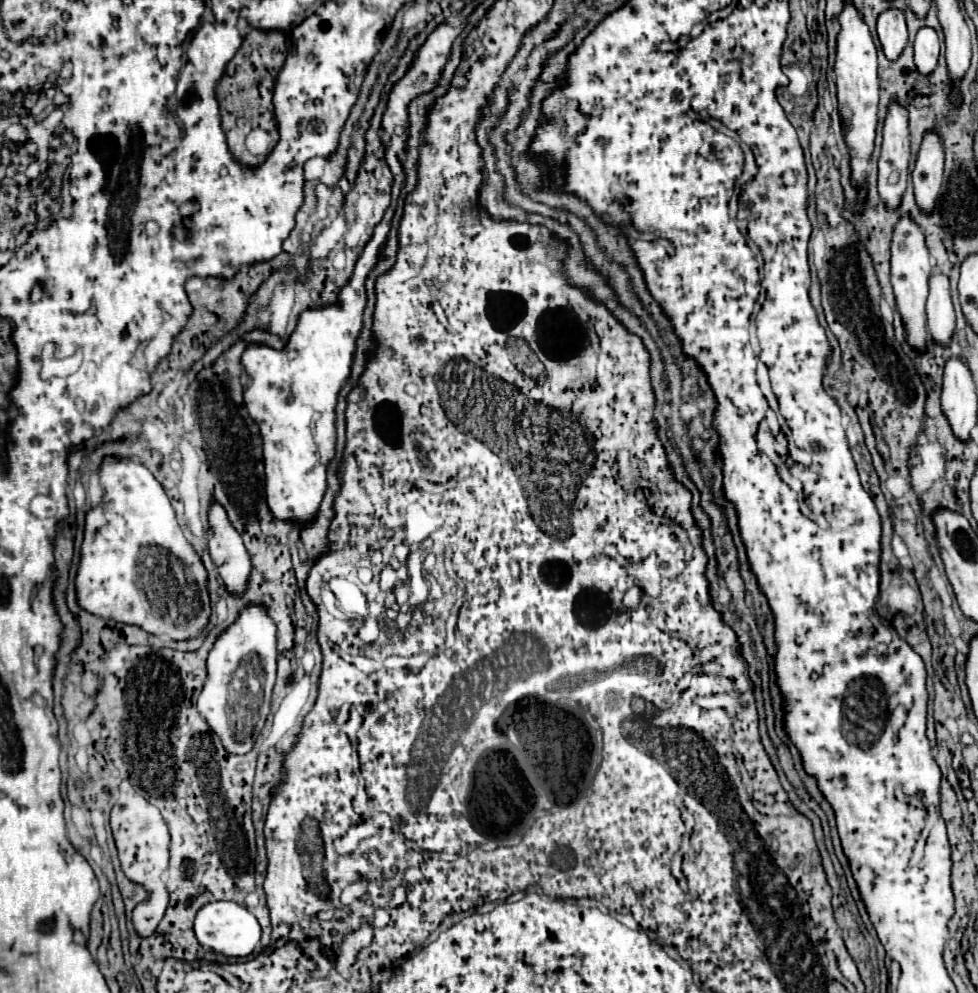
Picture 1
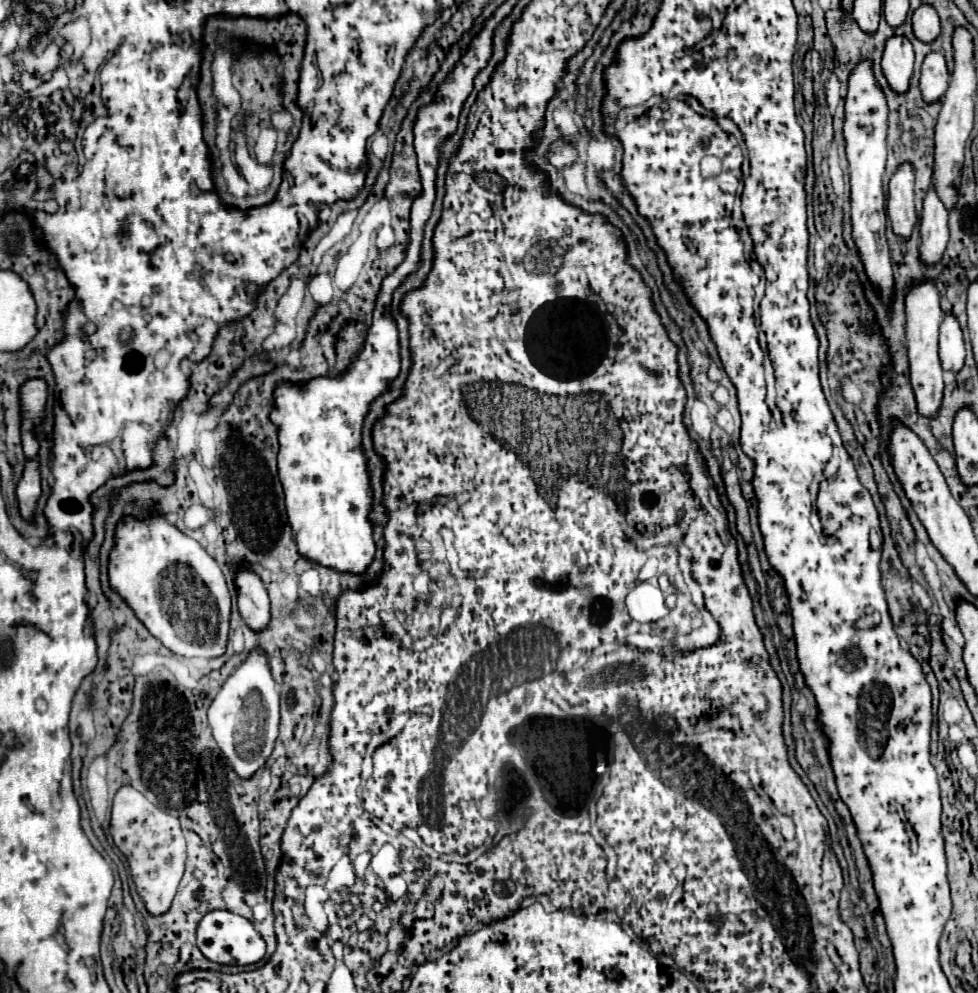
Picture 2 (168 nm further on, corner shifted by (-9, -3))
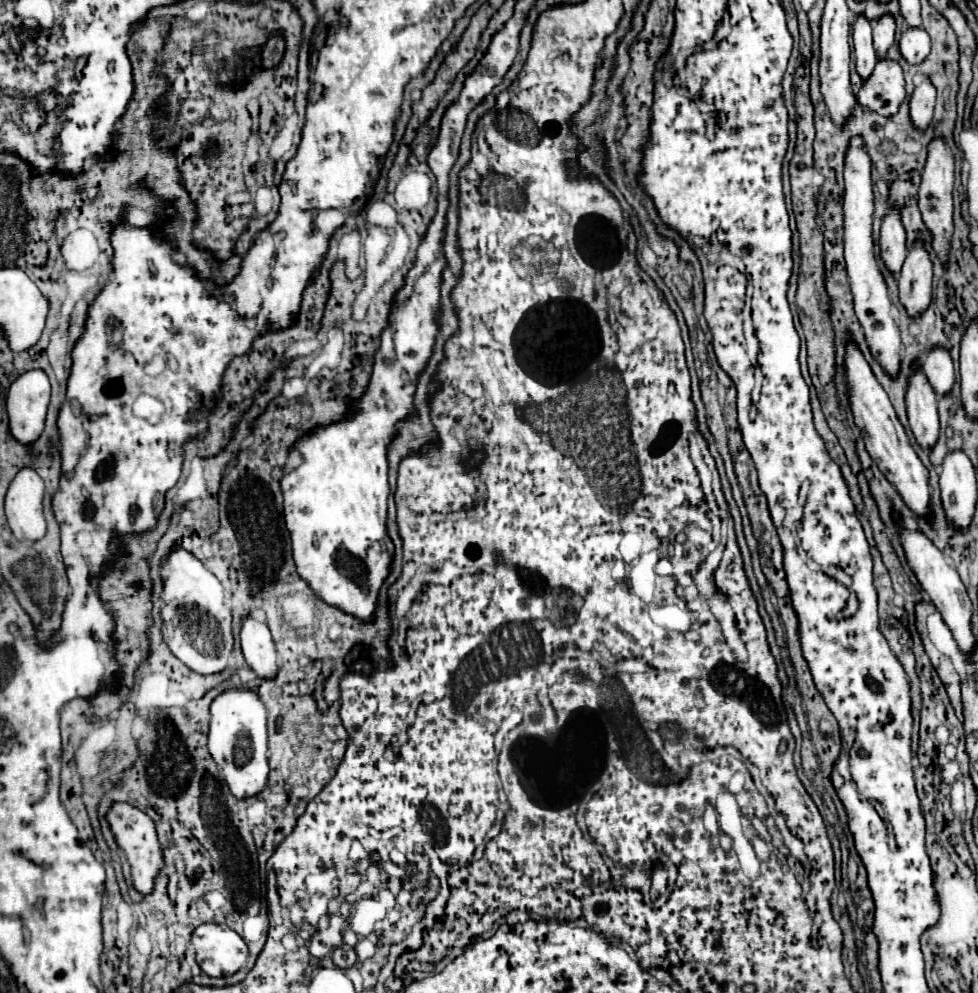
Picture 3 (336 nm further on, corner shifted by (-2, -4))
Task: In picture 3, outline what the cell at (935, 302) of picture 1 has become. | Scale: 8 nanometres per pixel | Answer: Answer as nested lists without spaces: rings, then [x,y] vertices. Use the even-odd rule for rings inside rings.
[[[933,346],[927,354],[927,358],[923,360],[923,372],[939,396],[947,394],[955,380],[953,378],[955,368],[953,368],[953,360],[949,356],[949,350],[941,348],[941,346]]]

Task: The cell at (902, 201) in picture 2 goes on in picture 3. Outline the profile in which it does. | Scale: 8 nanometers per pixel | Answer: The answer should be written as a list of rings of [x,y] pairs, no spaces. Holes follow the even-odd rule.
[[[891,206],[889,214],[881,224],[881,258],[891,272],[899,272],[907,254],[905,246],[905,228],[901,224],[901,212],[897,206]]]

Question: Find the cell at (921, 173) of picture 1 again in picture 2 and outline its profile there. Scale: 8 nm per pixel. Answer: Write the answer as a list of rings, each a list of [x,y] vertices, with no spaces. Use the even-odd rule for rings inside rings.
[[[930,189],[920,215],[920,259],[924,265],[934,265],[942,259],[948,243],[948,211],[936,193]]]

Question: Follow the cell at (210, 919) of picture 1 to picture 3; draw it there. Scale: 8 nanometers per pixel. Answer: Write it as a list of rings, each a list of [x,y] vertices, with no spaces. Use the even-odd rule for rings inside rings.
[[[201,924],[193,930],[191,944],[197,950],[197,964],[209,976],[235,974],[249,956],[245,940],[231,928]]]

